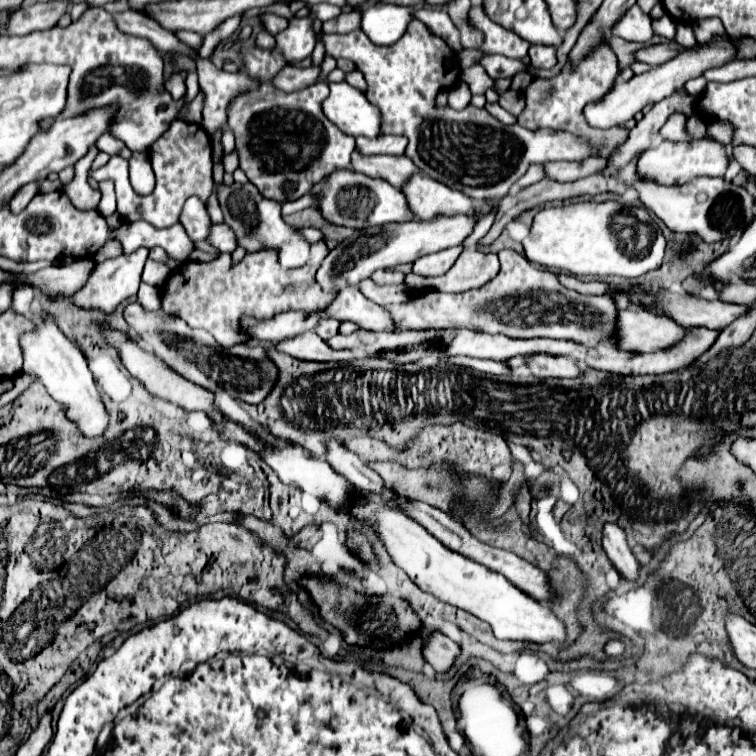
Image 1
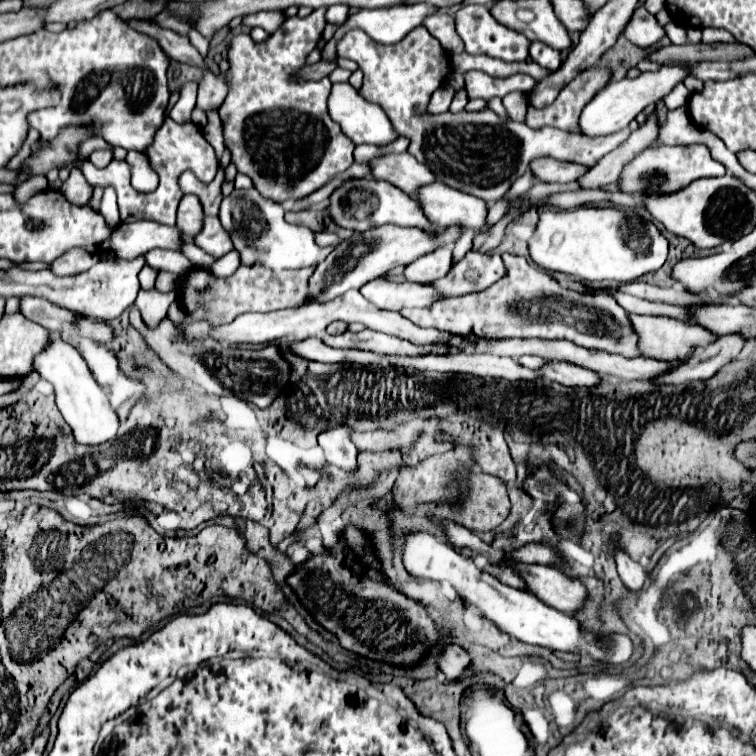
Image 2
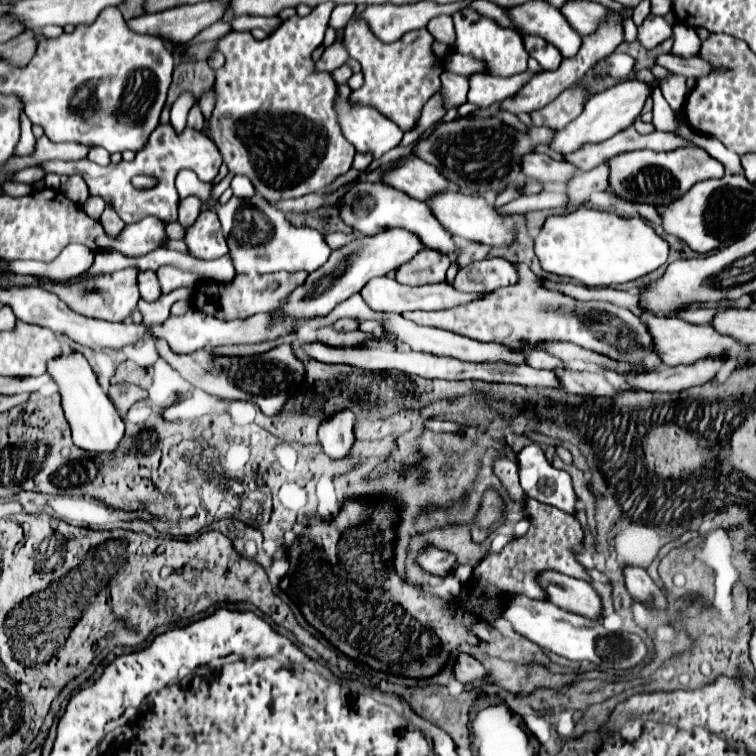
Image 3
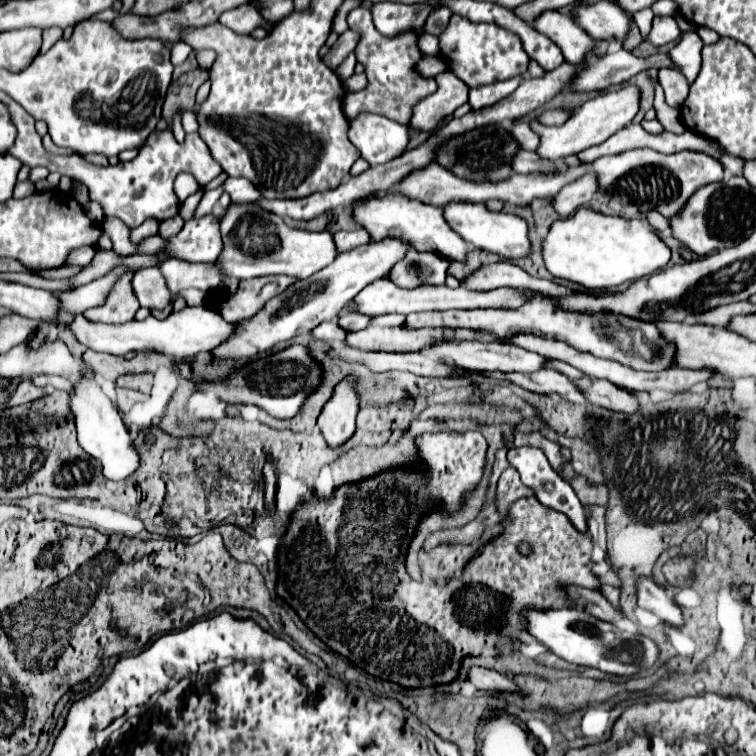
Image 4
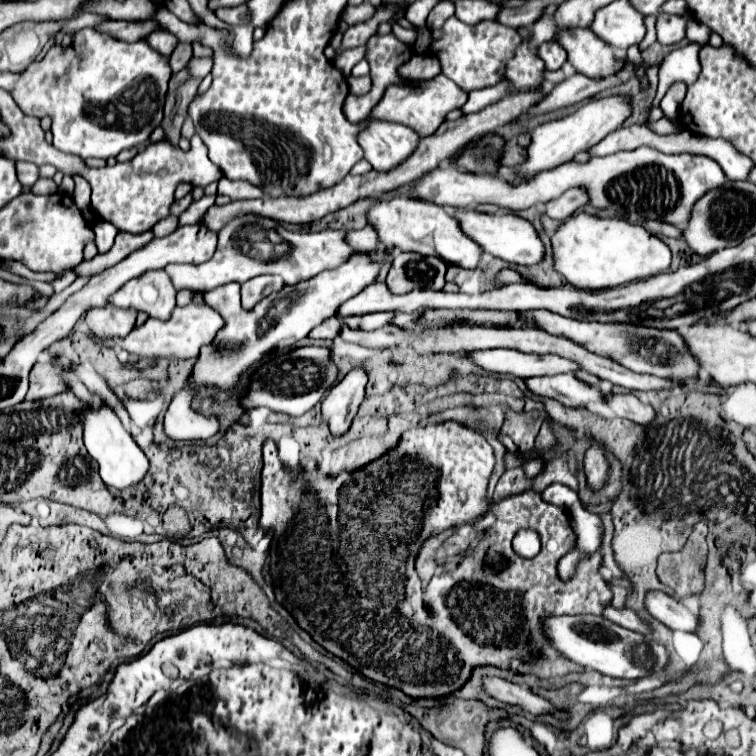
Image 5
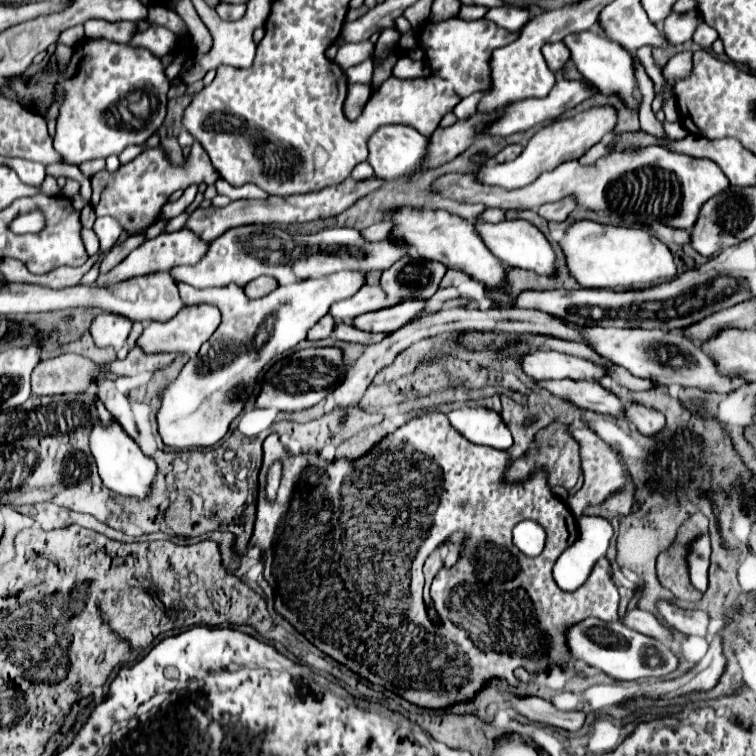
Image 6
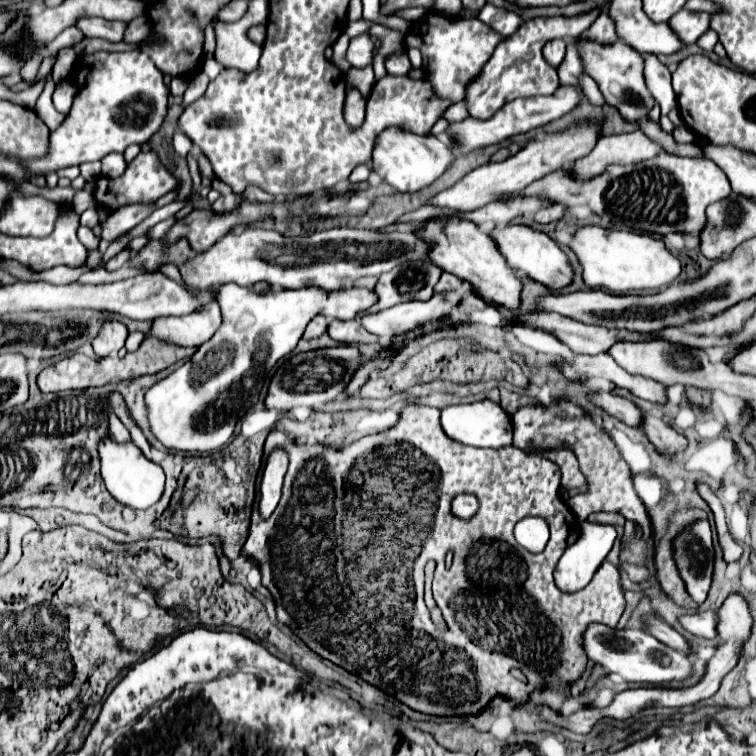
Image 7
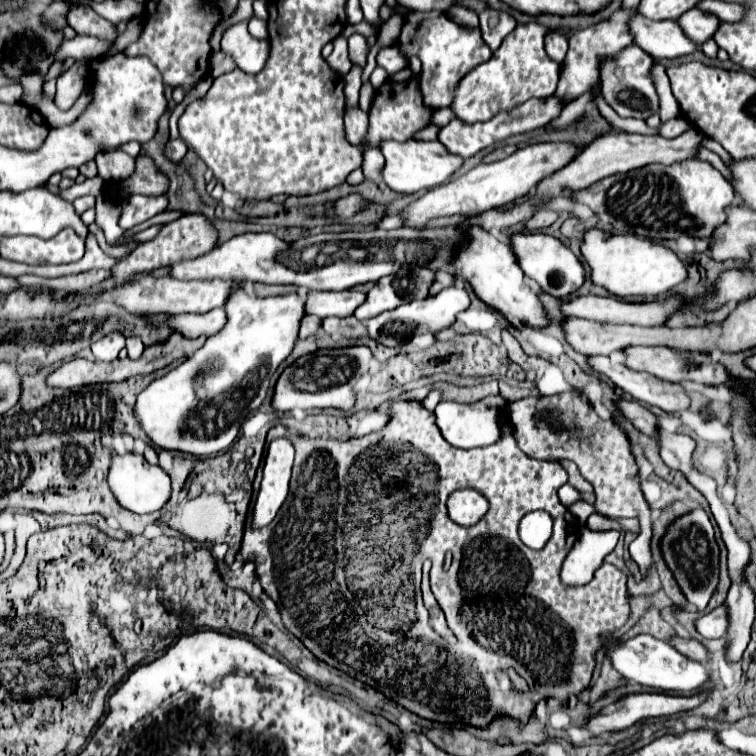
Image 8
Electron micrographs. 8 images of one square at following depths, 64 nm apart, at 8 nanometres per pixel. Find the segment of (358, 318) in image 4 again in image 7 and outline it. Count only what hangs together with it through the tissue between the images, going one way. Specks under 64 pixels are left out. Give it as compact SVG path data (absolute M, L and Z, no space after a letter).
M458 292L434 294L428 302L404 302L396 304L396 308L386 308L384 312L364 314L360 324L382 338L390 338L394 334L404 334L406 330L422 324L436 324L438 318L450 314L450 306L460 302Z

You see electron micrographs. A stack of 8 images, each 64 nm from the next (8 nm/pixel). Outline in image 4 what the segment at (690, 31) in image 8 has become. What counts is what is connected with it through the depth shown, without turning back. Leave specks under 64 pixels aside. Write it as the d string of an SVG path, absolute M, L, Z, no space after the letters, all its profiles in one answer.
M654 16L652 30L648 34L648 42L652 46L662 46L662 44L668 44L668 42L674 42L674 40L678 40L678 36L680 36L680 28L678 28L674 18Z

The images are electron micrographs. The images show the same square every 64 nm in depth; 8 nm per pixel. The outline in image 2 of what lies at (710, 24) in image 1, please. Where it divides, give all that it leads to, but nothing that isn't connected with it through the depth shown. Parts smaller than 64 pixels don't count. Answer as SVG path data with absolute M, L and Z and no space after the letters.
M702 28L702 42L736 42L724 28Z

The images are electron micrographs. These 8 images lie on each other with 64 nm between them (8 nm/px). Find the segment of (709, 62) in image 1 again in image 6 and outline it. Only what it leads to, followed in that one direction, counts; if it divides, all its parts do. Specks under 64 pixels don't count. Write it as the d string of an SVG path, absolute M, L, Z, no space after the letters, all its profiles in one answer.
M606 104L606 106L592 106L592 108L582 110L582 112L574 114L574 116L570 116L570 118L560 118L560 120L552 122L550 126L544 126L540 132L536 132L530 138L530 142L526 144L524 152L516 160L504 162L504 164L490 162L490 164L480 168L480 176L478 178L484 184L496 184L496 186L502 186L502 188L508 188L508 190L528 186L542 172L554 170L556 166L560 166L566 160L580 158L588 148L592 148L594 144L604 140L608 134L612 134L616 122L618 122L618 112L610 104Z

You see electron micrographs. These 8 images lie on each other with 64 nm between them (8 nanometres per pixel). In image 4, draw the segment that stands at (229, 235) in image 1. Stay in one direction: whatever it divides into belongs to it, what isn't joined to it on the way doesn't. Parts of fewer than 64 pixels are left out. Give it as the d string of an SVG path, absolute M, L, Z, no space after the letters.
M214 214L186 222L182 232L168 240L170 244L164 254L186 262L214 262L224 246L218 226Z

